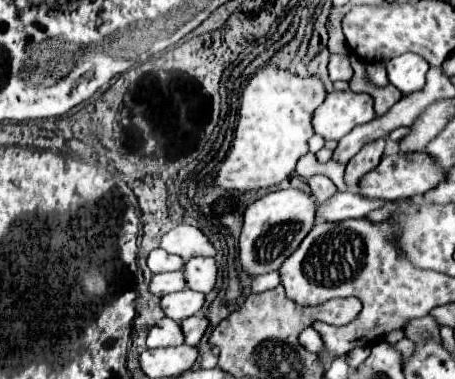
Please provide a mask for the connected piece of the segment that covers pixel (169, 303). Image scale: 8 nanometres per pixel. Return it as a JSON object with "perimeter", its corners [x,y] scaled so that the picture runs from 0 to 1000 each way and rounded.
{"perimeter":[[[400,765],[400,770],[382,770],[356,786],[356,813],[365,823],[369,839],[400,850],[404,839],[418,839],[426,828],[440,823],[440,813],[448,807],[453,781],[444,770],[426,770],[426,765]]]}

